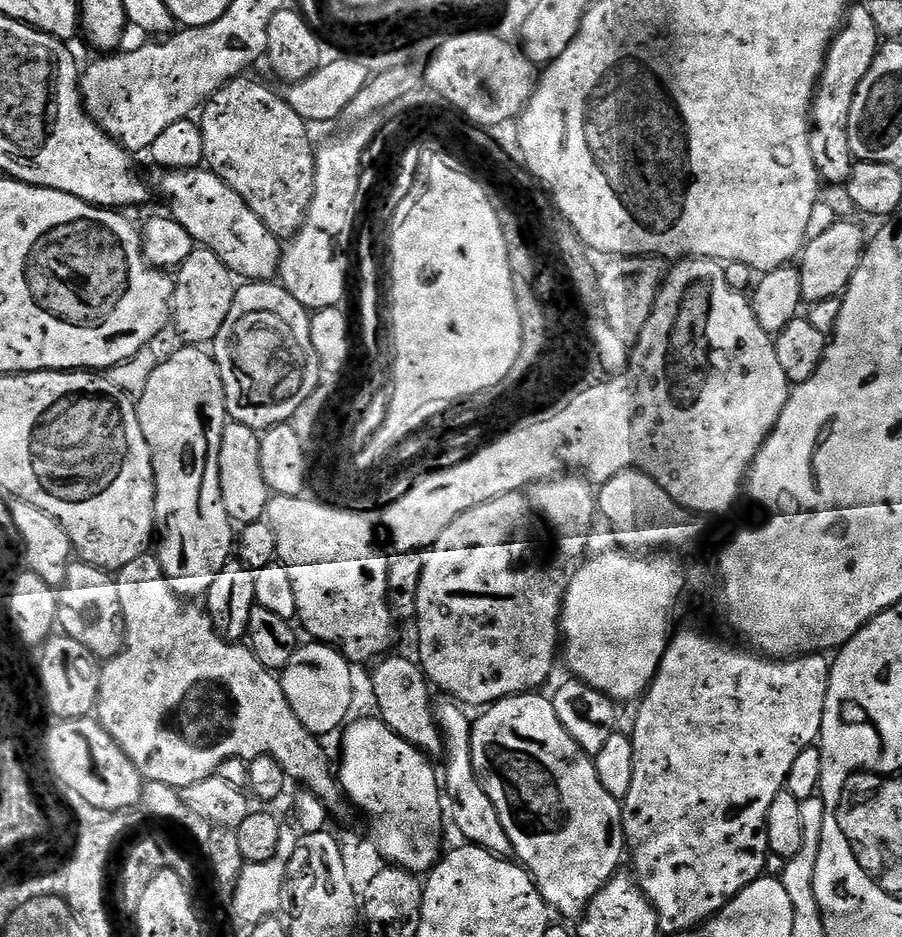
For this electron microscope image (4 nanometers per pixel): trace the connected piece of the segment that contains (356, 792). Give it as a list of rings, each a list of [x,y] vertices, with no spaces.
[[[382,719],[354,720],[343,729],[344,745],[340,748],[338,779],[343,795],[347,799],[349,796],[362,811],[376,816],[376,828],[380,832],[394,831],[395,820],[400,820],[400,857],[394,860],[395,867],[417,874],[427,874],[435,868],[436,861],[442,855],[440,827],[444,824],[444,816],[446,820],[446,812],[445,809],[444,812],[440,809],[441,777],[432,769],[434,764],[428,756],[400,737],[390,726],[384,724]]]

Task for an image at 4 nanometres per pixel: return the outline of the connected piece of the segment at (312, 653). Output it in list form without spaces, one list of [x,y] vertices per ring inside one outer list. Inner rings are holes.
[[[301,643],[297,647],[294,658],[290,658],[290,662],[282,670],[279,681],[294,714],[298,714],[298,722],[302,722],[302,726],[306,726],[306,730],[310,730],[313,736],[324,738],[327,732],[334,731],[336,727],[339,729],[349,719],[354,668],[344,657],[344,653],[333,645],[307,643]]]

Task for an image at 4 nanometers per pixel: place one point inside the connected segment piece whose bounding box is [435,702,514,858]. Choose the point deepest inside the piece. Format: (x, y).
(476, 817)

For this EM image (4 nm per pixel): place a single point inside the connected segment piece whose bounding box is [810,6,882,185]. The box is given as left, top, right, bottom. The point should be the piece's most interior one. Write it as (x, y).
(851, 54)

